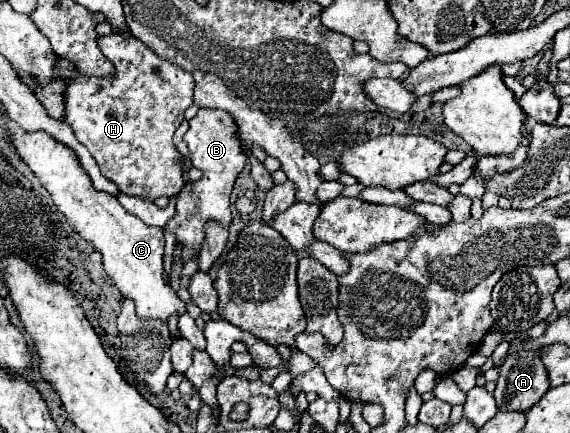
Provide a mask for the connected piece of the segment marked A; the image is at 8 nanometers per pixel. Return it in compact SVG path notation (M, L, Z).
M517 353L501 365L493 397L501 411L527 411L547 393L547 389L547 369L537 353Z

